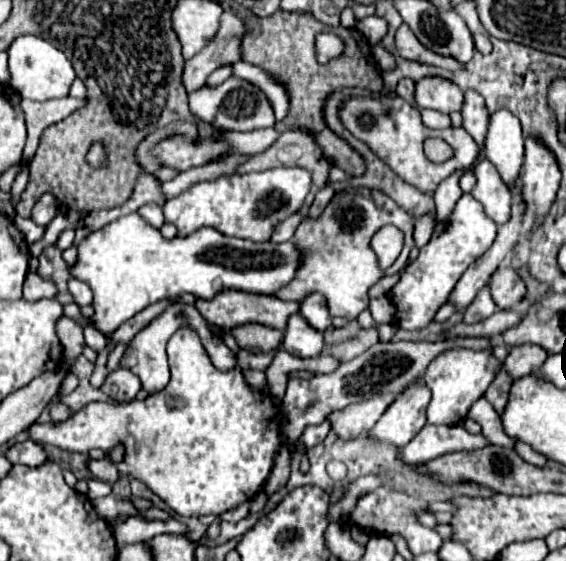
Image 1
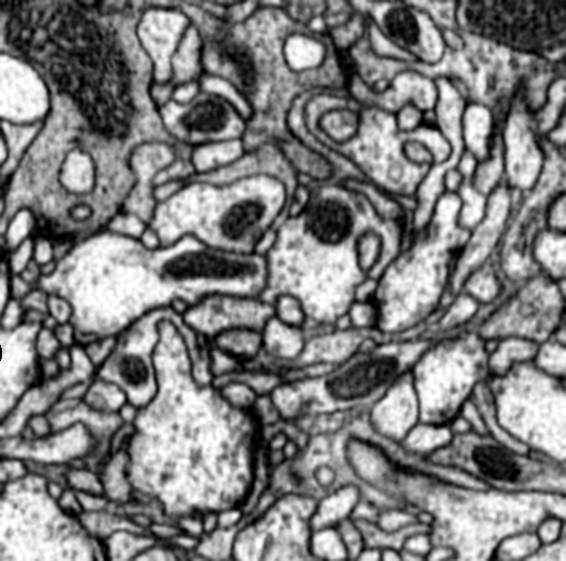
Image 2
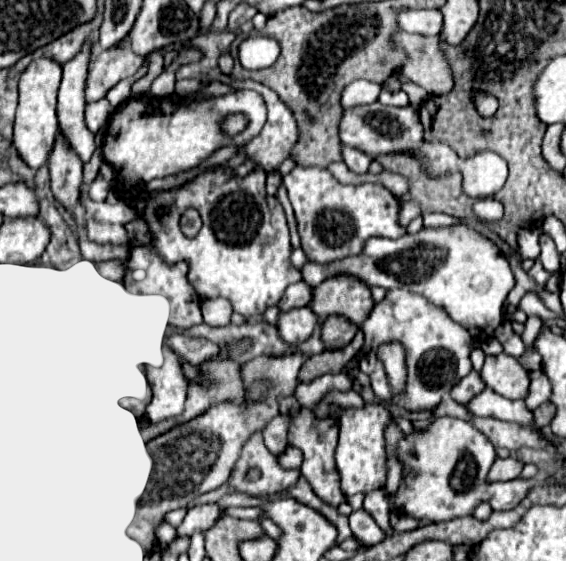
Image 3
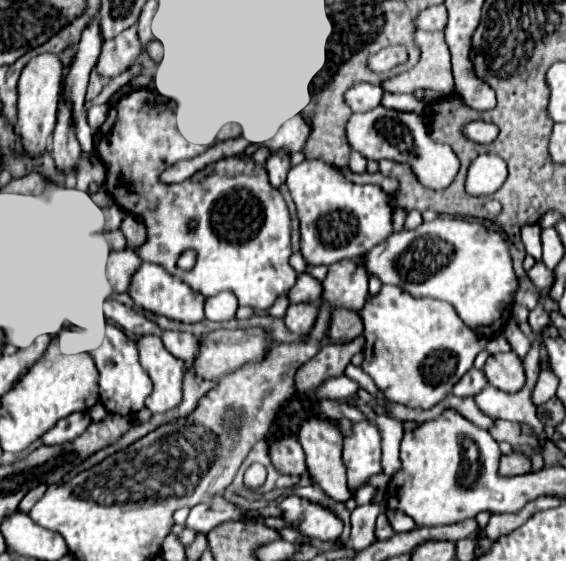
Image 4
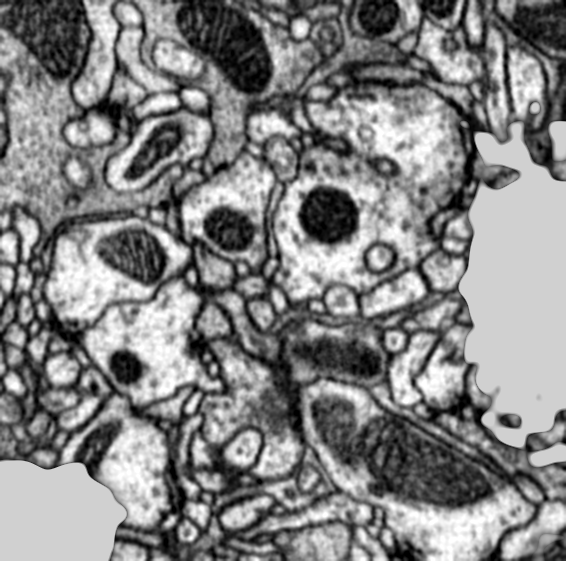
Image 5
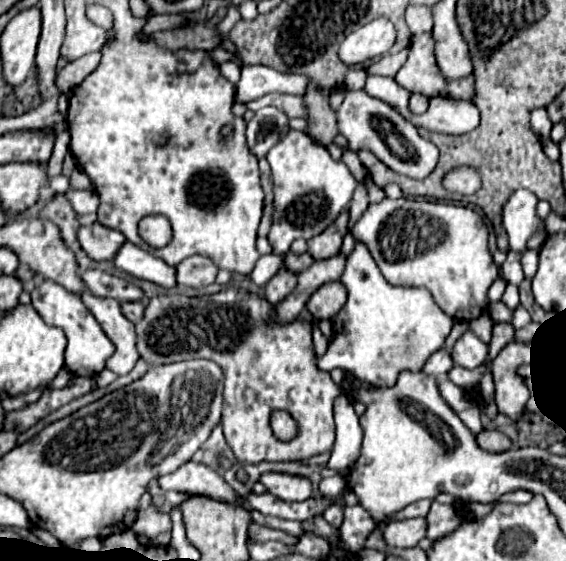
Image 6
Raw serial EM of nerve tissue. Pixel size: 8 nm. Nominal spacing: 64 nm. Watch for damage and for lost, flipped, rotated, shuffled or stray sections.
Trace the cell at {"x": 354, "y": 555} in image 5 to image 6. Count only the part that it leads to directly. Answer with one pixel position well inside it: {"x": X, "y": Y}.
{"x": 151, "y": 522}

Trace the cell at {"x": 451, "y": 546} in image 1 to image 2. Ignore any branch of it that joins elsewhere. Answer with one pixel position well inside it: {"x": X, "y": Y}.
{"x": 434, "y": 558}

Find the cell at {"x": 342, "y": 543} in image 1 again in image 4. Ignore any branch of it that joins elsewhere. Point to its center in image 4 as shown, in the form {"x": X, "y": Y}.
{"x": 275, "y": 551}

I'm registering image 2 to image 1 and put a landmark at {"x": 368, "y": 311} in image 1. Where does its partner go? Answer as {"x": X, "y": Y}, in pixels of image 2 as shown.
{"x": 352, "y": 315}

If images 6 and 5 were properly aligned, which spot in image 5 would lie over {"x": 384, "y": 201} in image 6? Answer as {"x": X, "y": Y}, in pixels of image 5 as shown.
{"x": 154, "y": 219}

